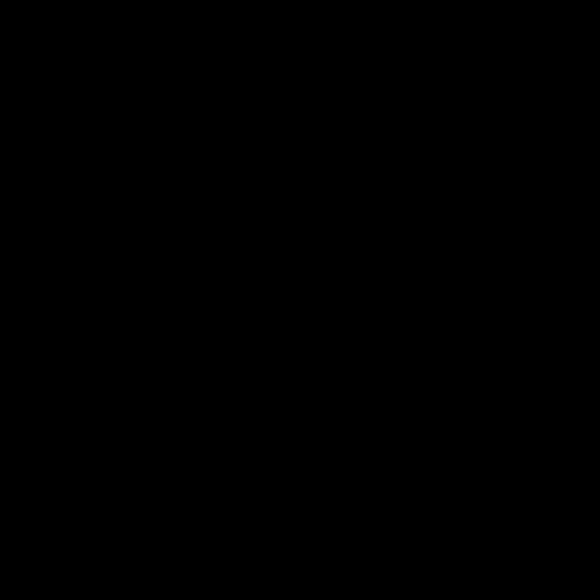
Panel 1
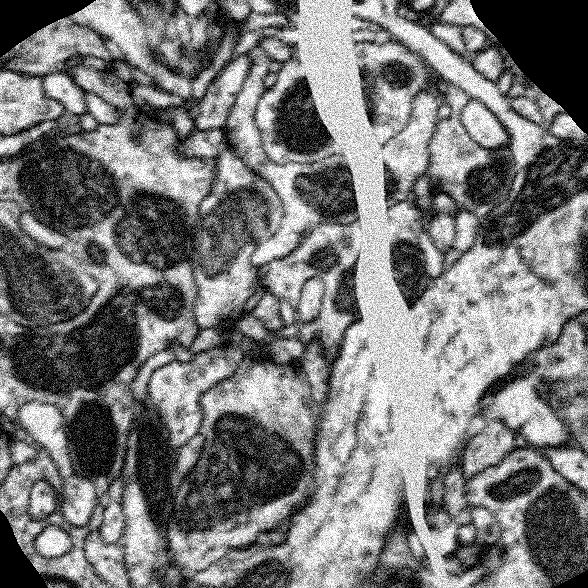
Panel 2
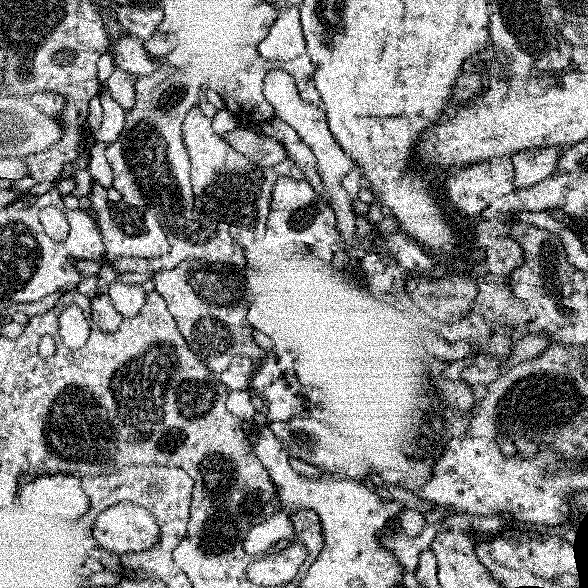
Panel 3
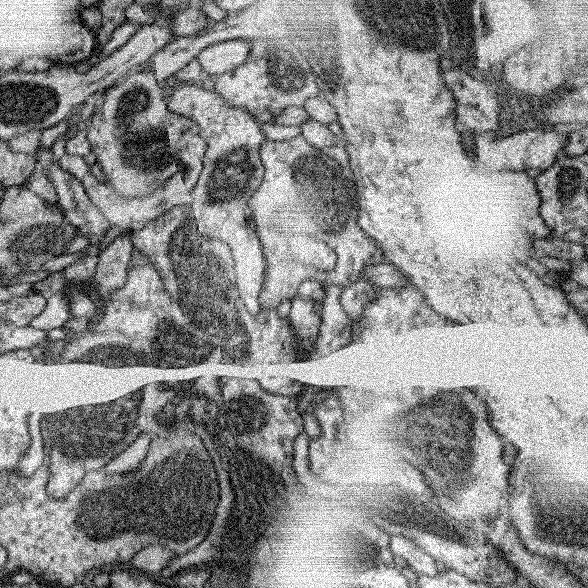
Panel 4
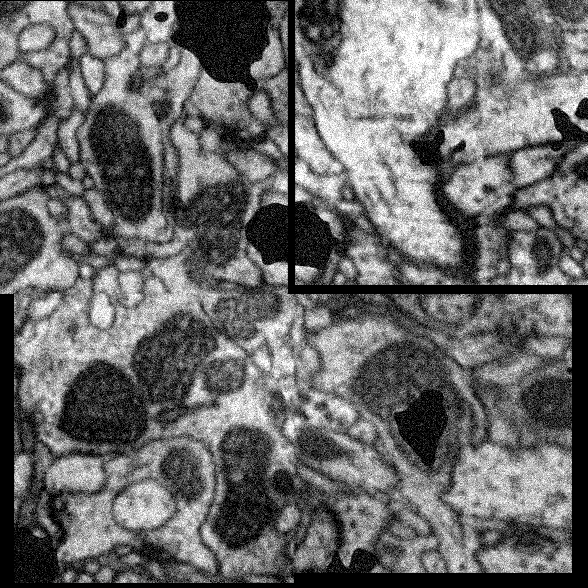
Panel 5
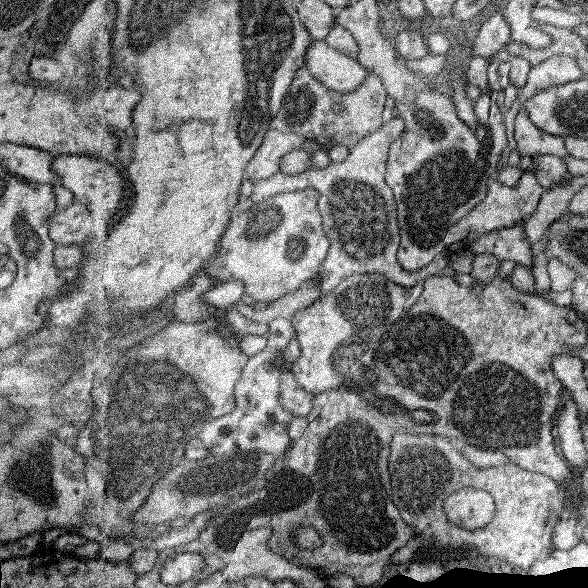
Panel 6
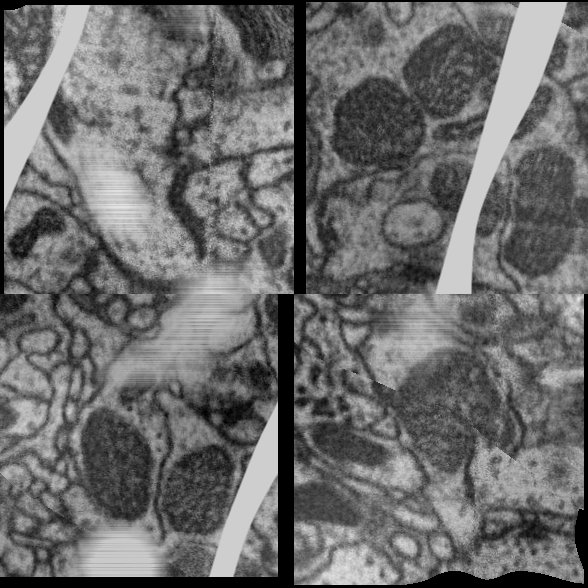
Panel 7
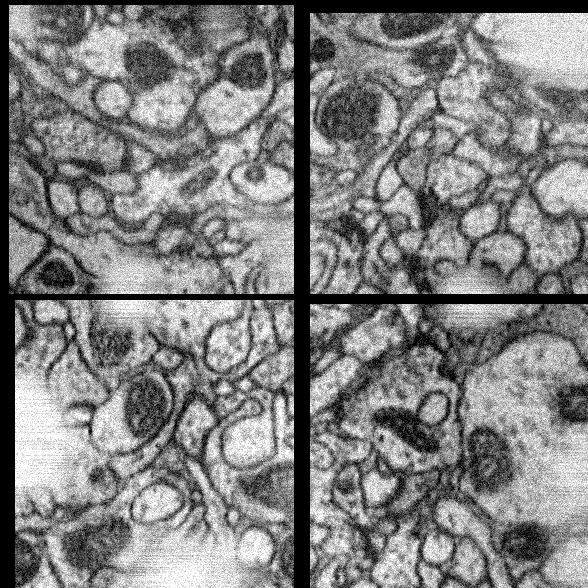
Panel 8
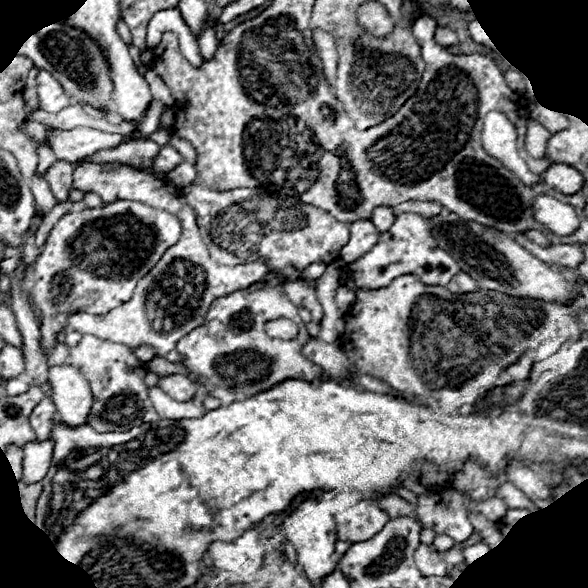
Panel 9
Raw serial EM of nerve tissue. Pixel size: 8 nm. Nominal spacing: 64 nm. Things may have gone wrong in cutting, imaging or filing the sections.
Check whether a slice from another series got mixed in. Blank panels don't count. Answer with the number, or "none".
8

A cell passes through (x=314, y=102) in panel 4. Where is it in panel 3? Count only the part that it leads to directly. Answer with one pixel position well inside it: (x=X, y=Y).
(x=309, y=123)

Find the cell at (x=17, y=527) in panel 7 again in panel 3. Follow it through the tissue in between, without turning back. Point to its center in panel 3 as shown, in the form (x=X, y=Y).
(x=88, y=269)

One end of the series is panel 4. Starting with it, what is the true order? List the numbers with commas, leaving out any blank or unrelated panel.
4, 2, 9, 6, 7, 5, 3

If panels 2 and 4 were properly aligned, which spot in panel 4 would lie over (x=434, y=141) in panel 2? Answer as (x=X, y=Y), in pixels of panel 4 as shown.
(x=223, y=102)

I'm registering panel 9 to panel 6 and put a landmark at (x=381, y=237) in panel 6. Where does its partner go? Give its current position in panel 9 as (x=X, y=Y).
(x=175, y=263)

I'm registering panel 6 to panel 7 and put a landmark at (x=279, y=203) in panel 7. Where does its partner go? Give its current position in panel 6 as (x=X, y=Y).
(x=31, y=205)

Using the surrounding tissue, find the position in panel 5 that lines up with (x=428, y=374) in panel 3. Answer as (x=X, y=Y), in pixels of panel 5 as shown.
(x=437, y=380)

